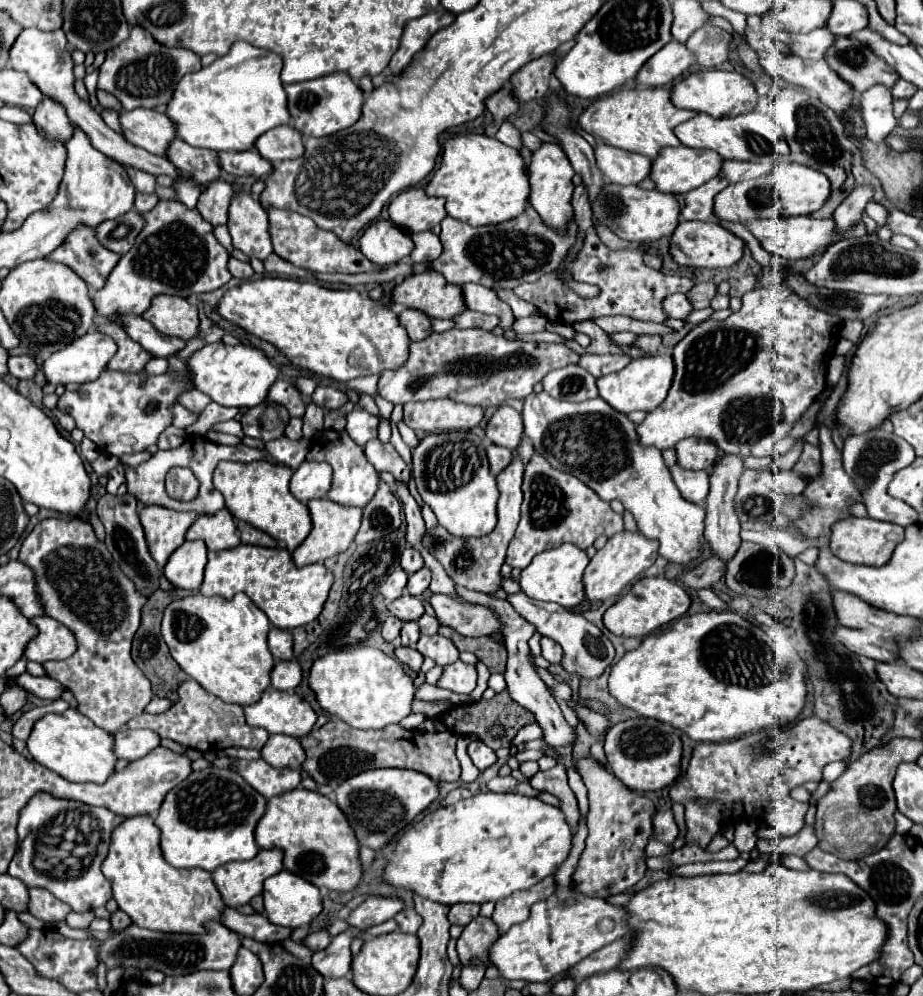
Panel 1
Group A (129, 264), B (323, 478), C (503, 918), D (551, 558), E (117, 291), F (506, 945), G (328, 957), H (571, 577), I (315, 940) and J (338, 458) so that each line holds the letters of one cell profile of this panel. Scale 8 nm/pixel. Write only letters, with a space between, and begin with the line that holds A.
A E
B
C
D H
F
G
I
J

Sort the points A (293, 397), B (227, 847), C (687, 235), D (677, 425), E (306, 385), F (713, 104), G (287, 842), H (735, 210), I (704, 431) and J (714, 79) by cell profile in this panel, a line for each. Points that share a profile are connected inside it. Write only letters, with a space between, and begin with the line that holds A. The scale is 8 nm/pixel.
A
B
C
D I
E
F J
G
H

